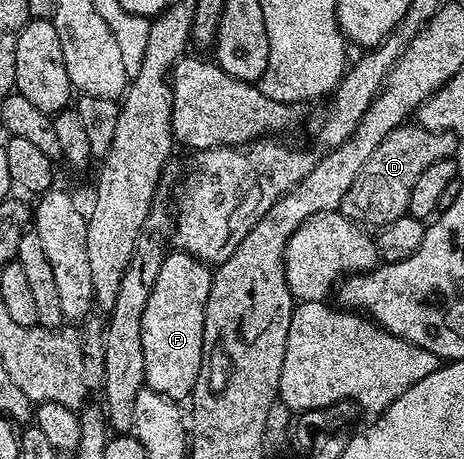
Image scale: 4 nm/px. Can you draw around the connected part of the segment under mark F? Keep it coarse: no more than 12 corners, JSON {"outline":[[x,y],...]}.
{"outline":[[168,252],[141,315],[146,388],[176,403],[201,371],[213,273]]}

